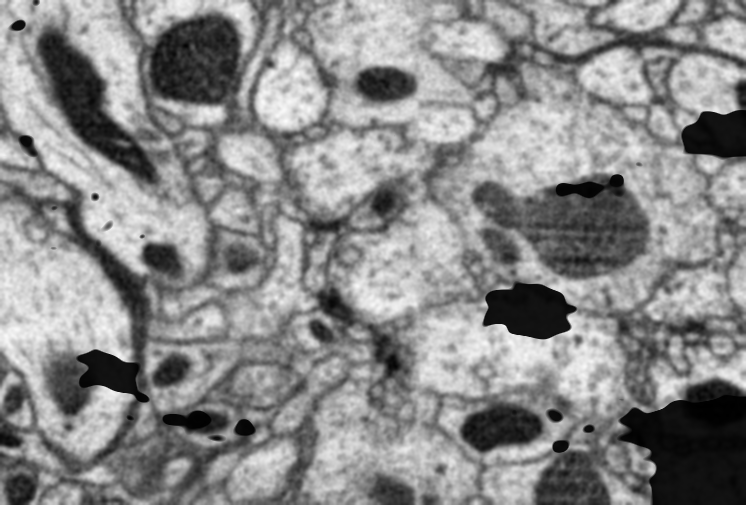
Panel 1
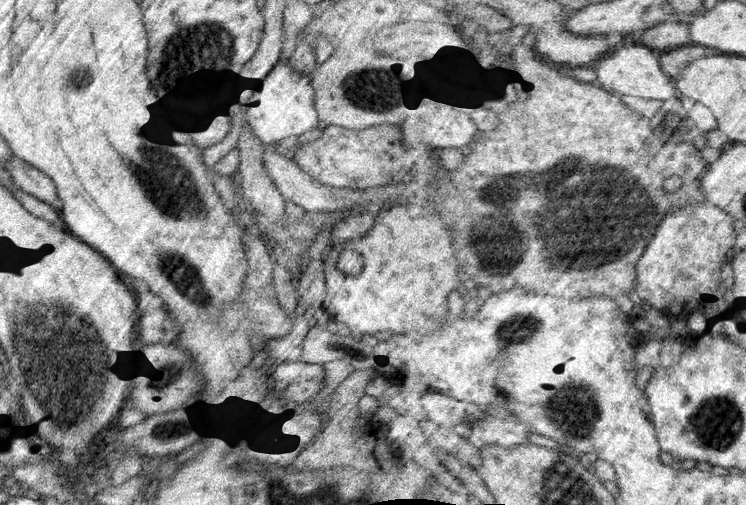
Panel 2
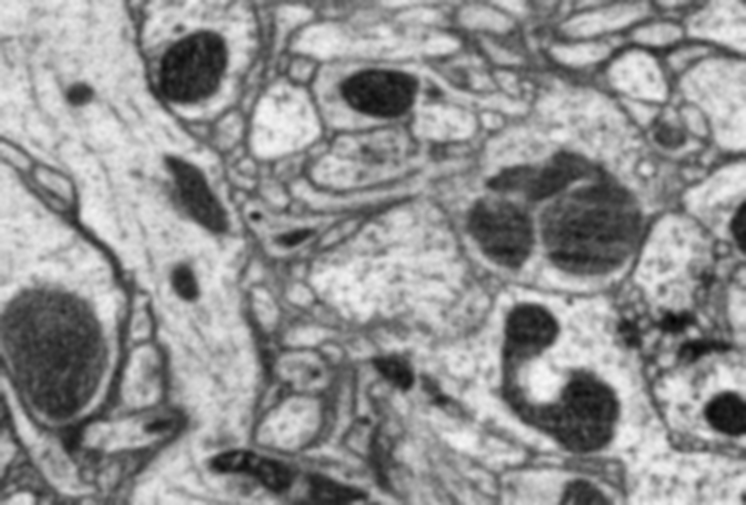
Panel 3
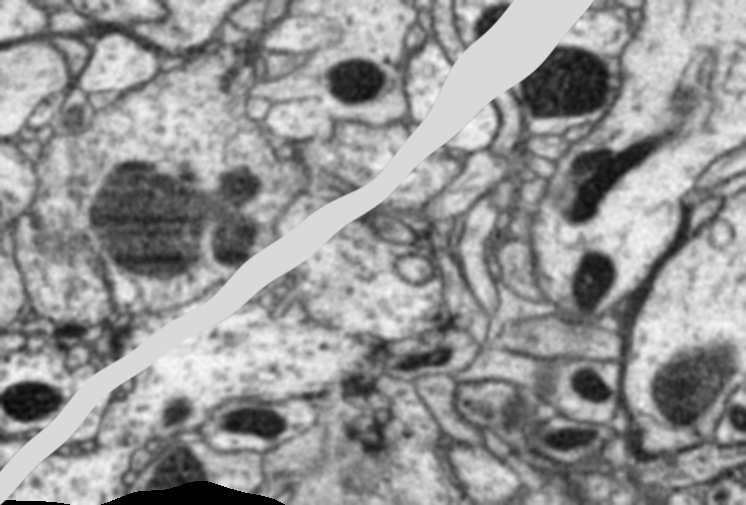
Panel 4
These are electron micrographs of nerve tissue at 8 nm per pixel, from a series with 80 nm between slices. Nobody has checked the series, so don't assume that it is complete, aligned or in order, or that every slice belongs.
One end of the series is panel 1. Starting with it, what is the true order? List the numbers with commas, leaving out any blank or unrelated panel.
1, 4, 2, 3

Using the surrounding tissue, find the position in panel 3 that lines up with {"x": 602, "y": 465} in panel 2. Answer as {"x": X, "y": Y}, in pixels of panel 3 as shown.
{"x": 613, "y": 463}

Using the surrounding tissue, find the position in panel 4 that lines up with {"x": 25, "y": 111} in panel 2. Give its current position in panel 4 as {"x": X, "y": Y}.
{"x": 731, "y": 117}

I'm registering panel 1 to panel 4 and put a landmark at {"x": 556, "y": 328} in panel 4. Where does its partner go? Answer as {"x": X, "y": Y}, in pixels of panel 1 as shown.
{"x": 211, "y": 311}

